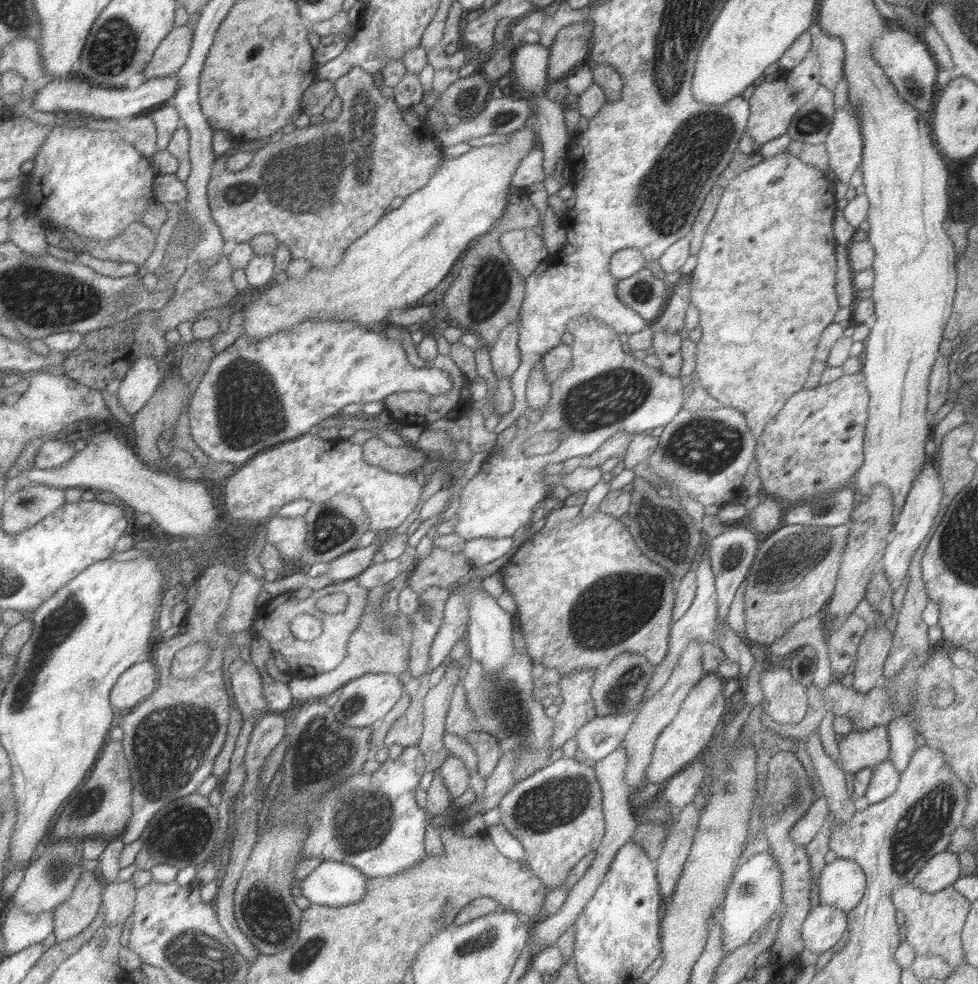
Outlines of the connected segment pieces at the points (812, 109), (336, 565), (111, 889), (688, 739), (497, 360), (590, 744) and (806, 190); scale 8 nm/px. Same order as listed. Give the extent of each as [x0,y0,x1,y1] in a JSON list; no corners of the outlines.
[[787,88,835,144],[327,530,391,584],[103,882,139,926],[647,672,731,786],[491,316,523,380],[577,554,755,764],[689,150,839,440]]

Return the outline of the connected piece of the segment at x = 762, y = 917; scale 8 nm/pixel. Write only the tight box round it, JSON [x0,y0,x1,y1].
[719,852,783,956]

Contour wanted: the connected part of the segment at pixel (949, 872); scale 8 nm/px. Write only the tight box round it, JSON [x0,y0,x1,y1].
[911,852,959,894]

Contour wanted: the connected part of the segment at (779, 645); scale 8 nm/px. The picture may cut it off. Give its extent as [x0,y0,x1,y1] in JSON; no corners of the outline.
[767,610,831,686]

